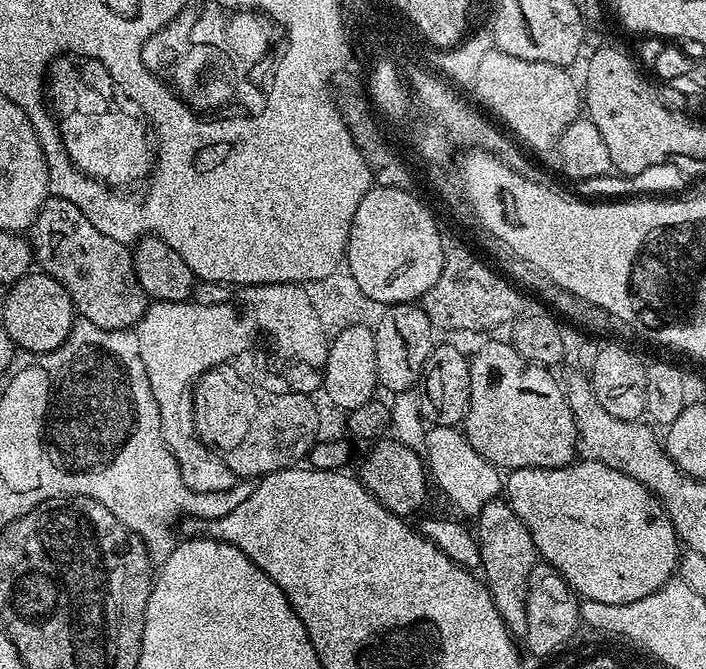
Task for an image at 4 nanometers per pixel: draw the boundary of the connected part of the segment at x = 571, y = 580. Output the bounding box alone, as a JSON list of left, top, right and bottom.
[506,458,682,604]

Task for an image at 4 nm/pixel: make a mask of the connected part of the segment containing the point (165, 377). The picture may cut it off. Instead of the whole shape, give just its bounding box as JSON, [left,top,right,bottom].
[134,296,280,494]

